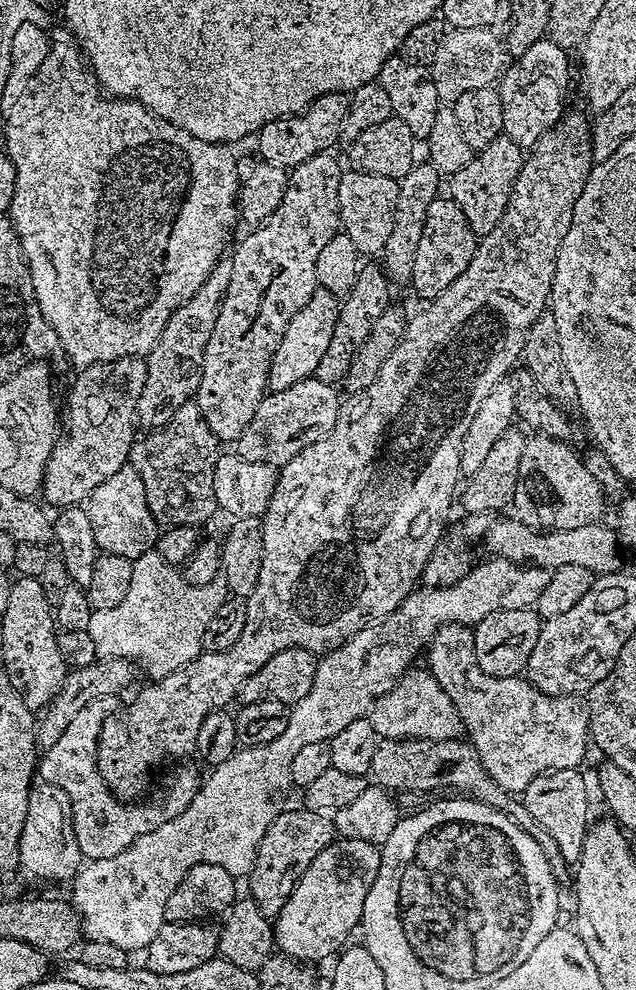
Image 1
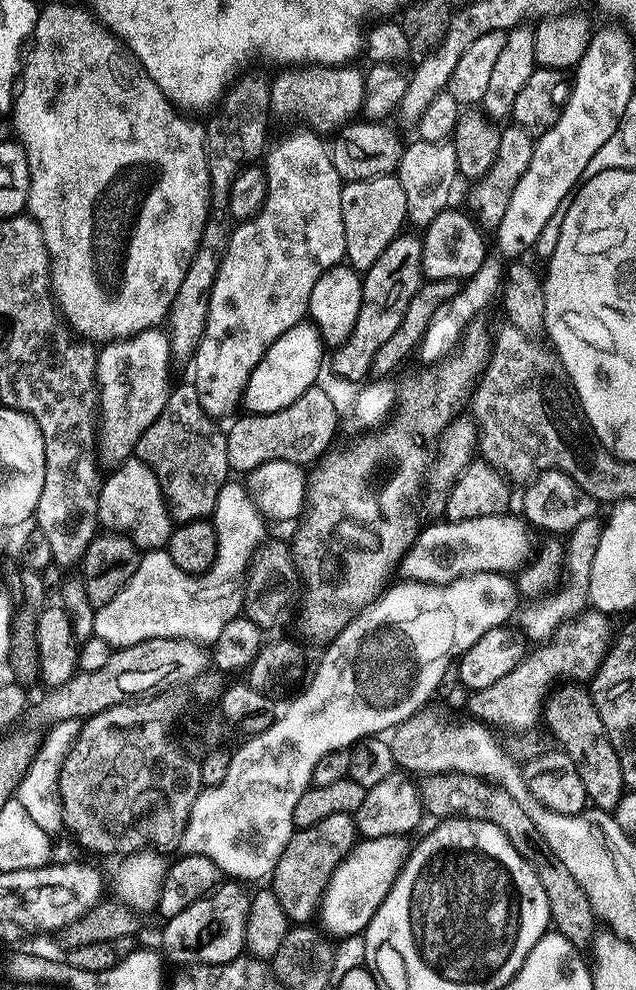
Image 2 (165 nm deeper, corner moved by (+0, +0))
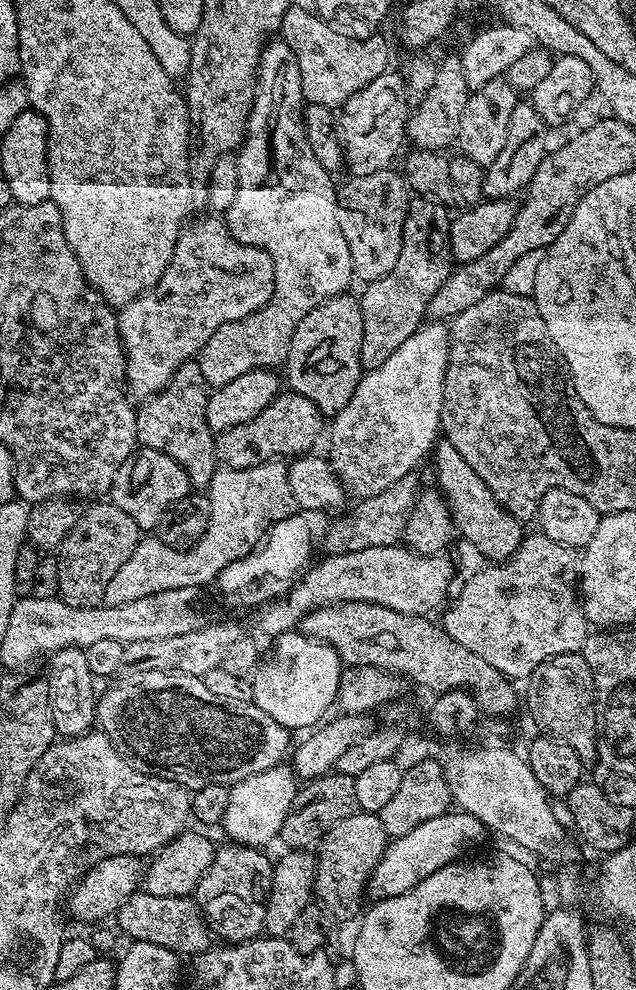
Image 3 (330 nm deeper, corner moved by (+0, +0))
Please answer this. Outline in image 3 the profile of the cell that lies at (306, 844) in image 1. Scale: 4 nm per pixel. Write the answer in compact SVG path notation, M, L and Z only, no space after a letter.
M359 810L350 814L350 818L342 818L342 822L334 822L334 826L330 826L328 833L320 839L315 853L316 877L312 879L314 896L337 921L361 915L369 880L389 843L390 837L379 815Z

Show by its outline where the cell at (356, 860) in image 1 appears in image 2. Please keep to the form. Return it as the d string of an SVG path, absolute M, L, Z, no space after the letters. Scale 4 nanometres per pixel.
M408 836L357 839L350 854L341 862L338 870L334 870L324 891L324 901L320 904L318 913L318 920L321 920L319 923L323 931L333 937L359 937L374 918L378 906L382 906L386 894L390 894L398 874L408 860L409 851Z

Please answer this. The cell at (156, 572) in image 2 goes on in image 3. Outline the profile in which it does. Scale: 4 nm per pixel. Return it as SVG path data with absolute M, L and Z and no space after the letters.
M277 458L275 460L267 460L258 466L250 466L249 468L225 468L223 466L217 467L214 478L210 482L210 486L206 490L206 494L212 500L212 521L206 530L206 534L198 541L192 548L180 552L176 548L166 546L158 538L141 539L140 545L134 550L134 554L130 554L130 558L126 558L126 562L118 570L118 574L114 574L114 578L110 578L110 586L106 586L106 594L104 595L104 604L107 606L122 606L126 602L135 602L138 598L146 598L146 594L158 594L158 590L174 590L178 586L200 586L203 585L203 580L211 581L213 578L219 576L222 570L226 570L232 562L238 562L242 558L246 558L256 549L257 544L264 539L264 535L270 530L270 526L274 526L274 522L282 522L282 518L286 518L292 512L297 511L296 496L291 492L290 478L288 477L289 465L283 459Z

